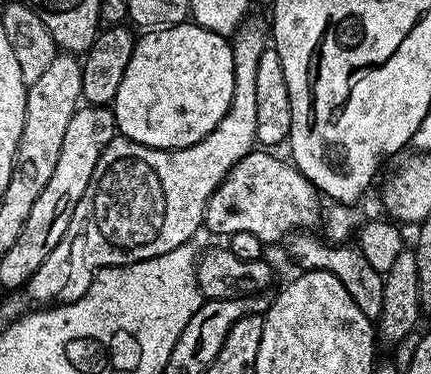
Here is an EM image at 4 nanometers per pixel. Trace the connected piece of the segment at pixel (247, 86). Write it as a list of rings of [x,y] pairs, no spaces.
[[[247,19],[232,37],[232,102],[228,106],[228,114],[220,118],[216,130],[212,130],[212,134],[208,134],[191,148],[149,148],[140,142],[132,142],[127,136],[115,135],[114,139],[108,142],[104,154],[100,154],[96,170],[92,170],[88,190],[84,190],[84,198],[80,198],[72,214],[72,222],[68,222],[68,230],[64,230],[64,238],[60,238],[56,250],[52,250],[52,254],[44,258],[36,274],[32,274],[32,278],[24,285],[24,293],[26,292],[28,299],[38,303],[35,305],[53,305],[62,298],[57,296],[64,295],[78,283],[81,285],[100,268],[119,268],[125,264],[135,264],[141,260],[156,258],[160,254],[168,254],[176,250],[176,246],[190,244],[198,228],[200,232],[206,218],[208,198],[218,189],[220,182],[224,182],[232,166],[236,166],[240,158],[244,158],[256,148],[256,69],[260,54],[264,54],[268,47],[268,32],[256,21],[249,20]]]

